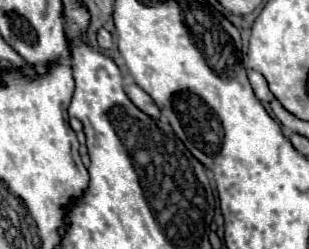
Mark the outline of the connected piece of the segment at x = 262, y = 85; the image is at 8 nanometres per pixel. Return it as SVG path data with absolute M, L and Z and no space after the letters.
M249 70L249 82L251 82L253 90L255 90L255 96L257 96L261 102L271 102L271 100L273 100L273 94L269 92L267 82L265 82L265 78L263 78L259 72Z

